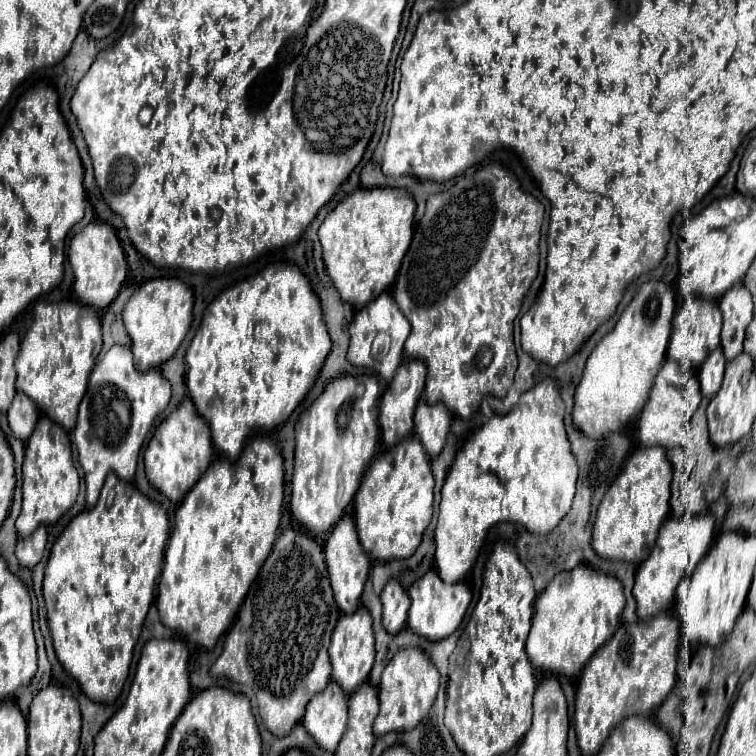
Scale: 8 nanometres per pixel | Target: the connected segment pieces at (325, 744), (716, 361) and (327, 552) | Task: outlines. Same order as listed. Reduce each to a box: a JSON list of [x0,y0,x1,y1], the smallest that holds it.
[[300,682,348,752],[700,348,726,398],[324,516,370,614]]

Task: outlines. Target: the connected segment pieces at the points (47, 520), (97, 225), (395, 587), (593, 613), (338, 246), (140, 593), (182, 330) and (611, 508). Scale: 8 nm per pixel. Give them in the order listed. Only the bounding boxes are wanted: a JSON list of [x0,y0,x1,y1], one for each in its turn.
[[16,416,80,536],[68,222,128,312],[380,582,408,634],[526,566,626,678],[318,188,416,310],[44,472,168,704],[122,278,194,372],[592,446,672,564]]

